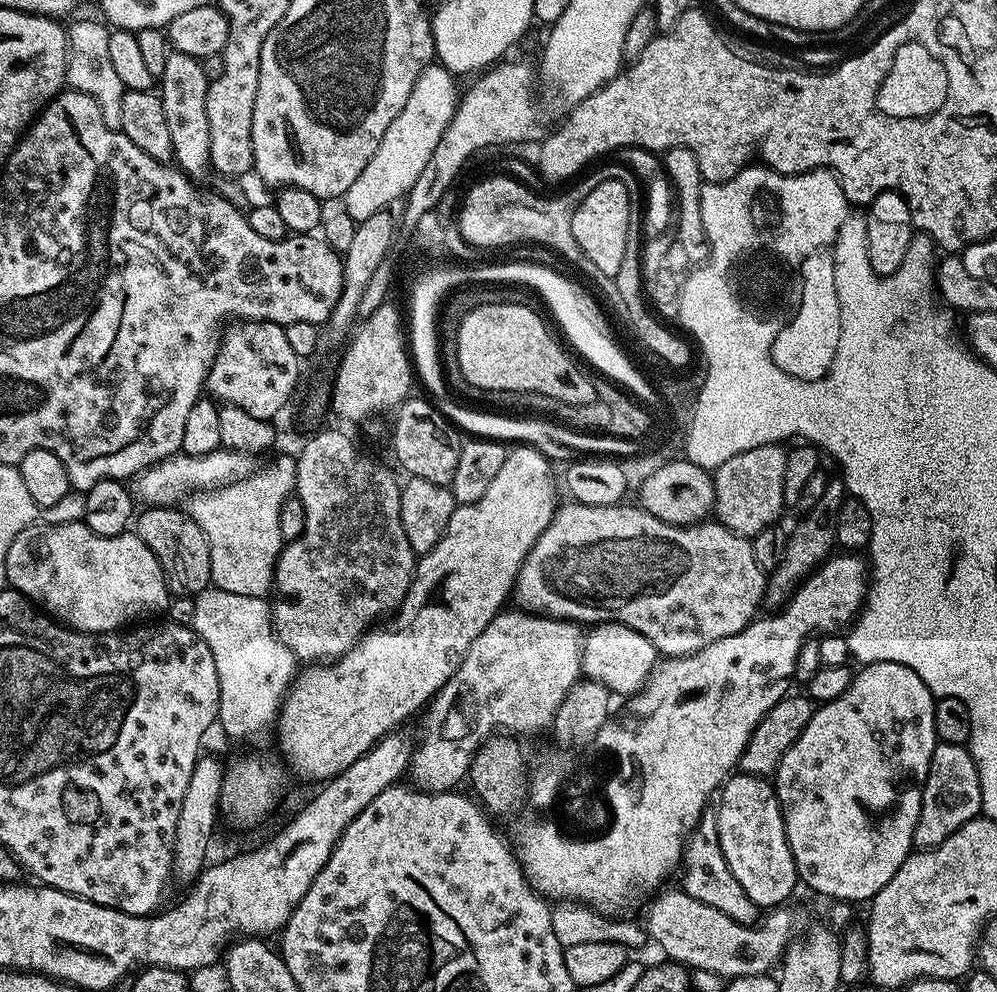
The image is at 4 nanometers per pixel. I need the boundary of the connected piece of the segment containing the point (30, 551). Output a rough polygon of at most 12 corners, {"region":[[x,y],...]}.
{"region":[[31,524],[7,583],[78,632],[163,613],[164,571],[135,531]]}

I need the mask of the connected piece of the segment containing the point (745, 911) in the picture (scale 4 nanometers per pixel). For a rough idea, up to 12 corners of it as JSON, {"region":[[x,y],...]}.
{"region":[[701,816],[684,845],[682,890],[739,924],[757,919]]}

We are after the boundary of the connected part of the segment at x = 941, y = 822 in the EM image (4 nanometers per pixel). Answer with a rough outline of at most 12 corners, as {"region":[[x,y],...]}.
{"region":[[937,743],[913,845],[937,848],[981,815],[963,744]]}

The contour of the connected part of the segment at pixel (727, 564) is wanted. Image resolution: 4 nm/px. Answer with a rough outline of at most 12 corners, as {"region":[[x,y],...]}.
{"region":[[561,503],[517,609],[625,624],[661,657],[752,623],[749,537]]}

